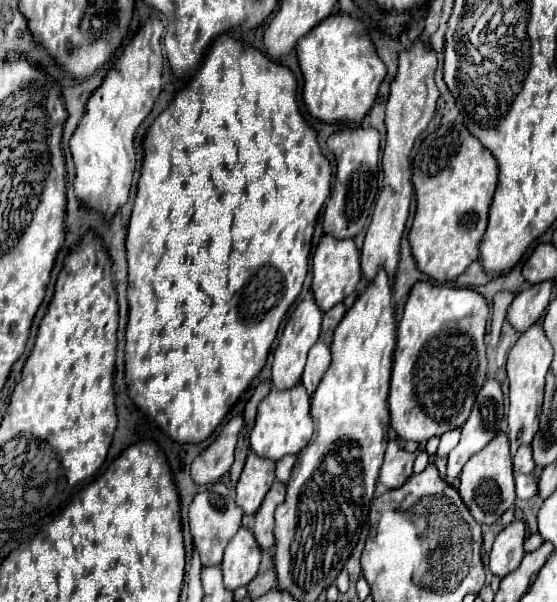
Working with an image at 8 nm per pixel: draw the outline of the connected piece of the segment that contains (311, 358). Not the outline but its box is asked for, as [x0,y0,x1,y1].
[302,340,330,396]

